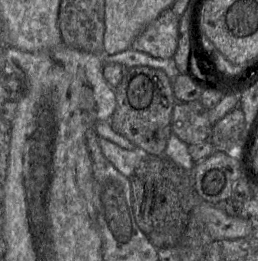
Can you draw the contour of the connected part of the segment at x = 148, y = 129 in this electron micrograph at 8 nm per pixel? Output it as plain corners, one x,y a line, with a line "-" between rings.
147,66
128,68
115,88
115,95
116,108
109,120
113,130
149,155
163,155
171,135
171,116
177,102
167,74

